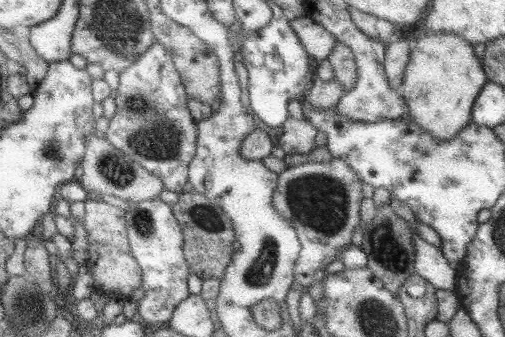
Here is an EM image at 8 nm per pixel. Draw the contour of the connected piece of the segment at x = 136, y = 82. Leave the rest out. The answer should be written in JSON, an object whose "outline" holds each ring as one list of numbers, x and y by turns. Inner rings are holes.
{"outline":[[154,41,133,64,122,70,118,79,115,114,109,119,107,129,102,133,103,137,113,148,157,176,166,190,182,193,182,186,187,181,187,168,195,154,197,122,190,117,185,89,173,68,166,47]]}

